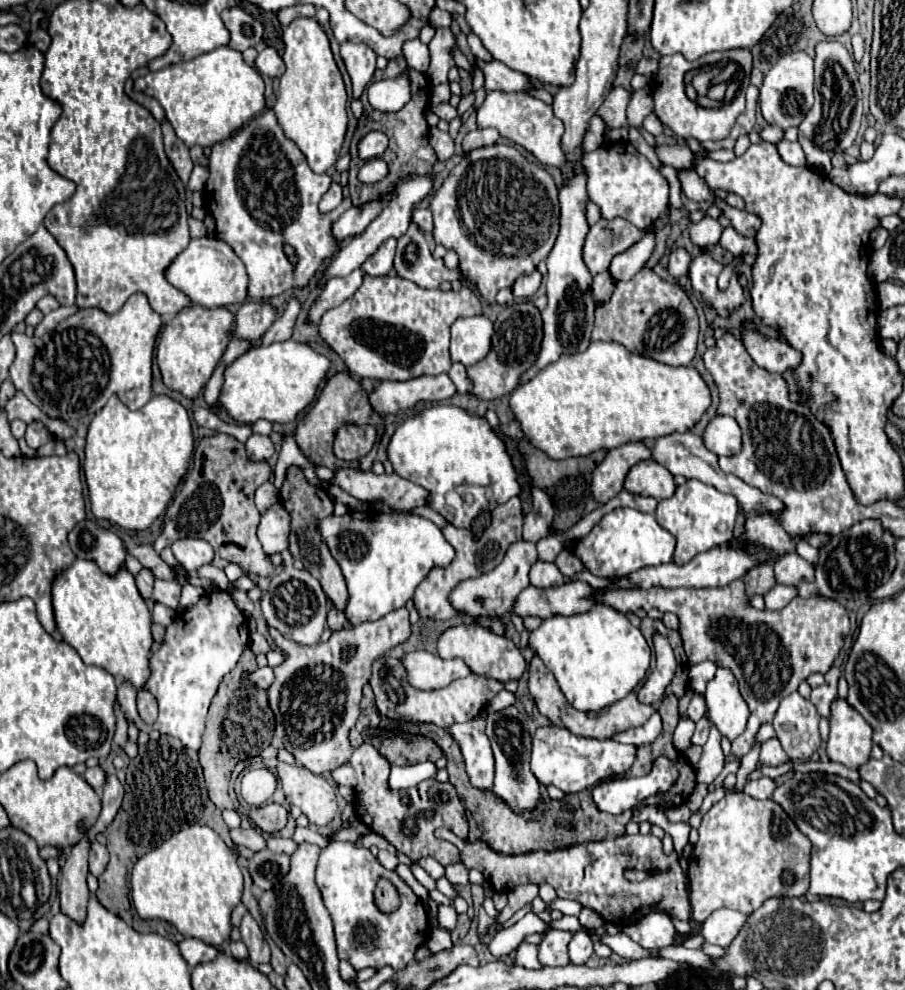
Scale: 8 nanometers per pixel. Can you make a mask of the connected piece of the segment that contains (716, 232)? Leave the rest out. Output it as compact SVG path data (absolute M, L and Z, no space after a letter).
M705 216L703 220L691 224L689 236L691 236L691 240L719 240L721 226L719 226L717 220Z

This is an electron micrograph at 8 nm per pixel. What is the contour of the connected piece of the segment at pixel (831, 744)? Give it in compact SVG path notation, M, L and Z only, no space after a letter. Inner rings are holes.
M839 696L831 702L829 724L831 732L827 740L827 756L833 762L857 770L857 766L869 760L873 744L871 726L845 698Z

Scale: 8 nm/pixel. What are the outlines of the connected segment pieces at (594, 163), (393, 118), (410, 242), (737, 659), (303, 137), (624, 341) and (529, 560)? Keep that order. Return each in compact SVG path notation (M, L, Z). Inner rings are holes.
M603 144L597 150L585 154L583 162L589 176L589 200L593 200L601 208L601 214L607 220L625 218L633 226L645 228L667 210L669 182L631 144Z
M395 58L395 60L389 60L389 66L385 70L377 70L375 72L375 78L373 80L385 80L385 78L391 78L389 74L403 74L403 72L409 72L409 78L411 78L411 100L399 110L399 112L381 112L381 110L375 110L369 102L367 102L367 96L363 94L361 102L363 102L363 116L359 120L359 128L357 128L357 134L355 136L361 136L361 134L367 134L367 132L373 132L373 130L379 130L383 132L387 138L389 138L389 146L387 150L383 152L383 160L387 162L389 166L389 174L377 182L377 184L363 184L357 180L357 172L361 168L361 158L357 154L357 138L353 138L353 144L351 144L351 168L349 168L349 190L351 190L351 200L353 200L353 206L365 206L373 200L377 200L379 196L377 194L385 194L385 192L391 192L393 186L411 176L411 174L419 174L419 172L429 172L433 168L433 164L437 162L437 154L435 150L431 148L429 144L429 126L425 122L425 110L429 108L429 80L425 74L417 72L417 70L409 70L405 58Z
M411 224L409 230L397 240L395 270L401 278L409 278L421 288L439 288L443 280L463 280L459 270L449 270L443 260L435 260L431 256L423 230L417 224Z
M733 580L727 586L717 586L717 588L677 588L677 590L613 590L601 596L603 604L611 604L619 612L637 612L637 610L651 610L657 608L661 612L673 612L679 616L681 624L681 638L683 638L683 648L689 656L691 664L697 664L699 660L713 660L717 666L729 666L733 670L735 678L739 680L741 696L749 704L751 716L747 730L735 738L731 744L731 754L735 758L745 756L753 746L755 746L755 736L761 724L773 722L773 716L779 708L779 702L789 696L791 692L797 690L797 686L807 680L811 674L825 674L833 660L837 658L845 636L849 632L849 616L847 610L825 598L793 598L785 608L781 610L755 610L753 606L745 606L745 586L743 580Z
M297 18L283 30L283 62L287 66L279 84L279 98L273 106L287 138L295 140L313 172L323 174L341 152L347 134L347 92L335 64L329 36L315 18Z
M641 268L631 280L617 282L613 296L597 306L591 342L617 342L629 352L653 358L669 366L687 366L697 350L699 316L679 284Z
M519 540L515 544L509 546L503 562L493 568L491 572L487 574L481 574L479 578L469 578L465 582L461 582L461 586L457 586L457 590L453 590L453 594L449 596L449 600L453 602L453 606L467 614L469 618L475 618L475 616L481 616L481 614L489 614L489 616L507 616L515 602L517 602L517 596L521 594L521 590L525 590L529 586L529 570L531 566L537 562L537 550L535 550L535 544L533 542L525 542L525 540ZM489 602L495 602L497 606L493 610L487 610L487 604Z

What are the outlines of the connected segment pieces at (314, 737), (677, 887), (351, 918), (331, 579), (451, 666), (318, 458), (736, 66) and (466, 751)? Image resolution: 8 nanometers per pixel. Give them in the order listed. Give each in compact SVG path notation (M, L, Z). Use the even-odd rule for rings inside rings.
M407 608L393 610L379 620L363 622L353 628L343 628L331 634L327 642L319 642L317 646L303 646L293 640L283 638L283 634L271 626L267 626L271 638L279 646L281 654L285 656L283 664L275 666L275 682L269 686L269 706L275 714L275 736L283 742L283 748L295 756L295 762L311 770L313 774L331 772L349 762L353 754L353 746L349 742L349 732L359 718L359 702L363 696L363 686L369 682L371 676L371 662L389 652L393 646L405 642L411 636L409 612Z
M445 828L435 830L437 838L449 840L459 848L461 862L467 868L479 870L489 886L495 892L509 892L513 886L521 884L551 884L557 890L559 898L569 898L581 902L585 908L595 910L603 916L605 922L613 922L619 926L625 926L625 914L627 914L627 926L641 920L645 914L651 912L665 912L669 916L677 916L681 920L689 920L691 916L691 904L689 904L689 890L687 890L687 878L683 884L683 872L677 862L677 854L671 856L663 854L661 840L653 834L637 834L637 836L617 836L615 840L601 840L601 842L587 842L587 844L575 844L569 848L559 850L537 850L537 852L523 852L523 854L501 854L497 850L473 850L473 846L463 846L463 840L459 840L453 832L447 832ZM637 868L637 870L653 870L651 876L647 876L643 882L631 884L625 878L625 870Z
M331 842L319 856L315 882L335 926L339 958L347 960L355 970L363 970L367 966L391 966L395 970L403 970L413 960L415 950L427 942L429 916L425 906L399 874L383 868L369 850L357 848L353 842ZM383 876L397 886L401 896L401 906L391 914L379 912L373 902L375 884Z
M289 466L287 474L285 474L283 488L281 488L281 504L285 506L285 510L291 516L289 552L293 554L293 558L299 558L305 564L305 570L309 574L313 574L321 582L325 594L335 602L335 606L339 610L343 610L345 602L347 602L345 578L341 574L341 568L339 568L337 560L331 556L331 550L323 542L321 532L319 532L319 520L323 520L323 518L333 514L333 500L329 498L329 494L325 490L309 486L309 482L305 480L305 474L303 474L303 470L299 466Z
M427 650L411 652L403 658L403 662L409 674L409 682L413 682L413 686L417 686L419 690L437 690L457 678L473 674L461 658L443 660L441 656Z
M337 372L333 374L327 384L323 386L319 398L315 400L315 404L311 406L311 410L303 416L303 420L297 424L295 430L295 440L297 446L301 448L301 452L315 464L315 466L327 466L327 468L335 468L335 456L333 456L333 434L335 434L335 422L361 422L361 424L373 424L377 428L379 438L385 432L385 424L383 424L383 416L377 414L371 406L369 406L369 390L363 388L361 380L357 376L351 376L347 372Z
M737 48L737 50L727 50L727 52L713 52L707 54L695 62L685 60L681 54L671 54L671 56L661 56L659 60L659 72L655 76L653 82L653 100L655 100L655 114L657 118L669 126L673 130L673 134L677 138L695 138L699 142L707 142L707 140L721 140L729 134L729 130L733 128L733 122L737 120L737 116L745 110L745 88L749 86L749 72L751 72L751 64L753 64L753 56L749 50L745 48ZM721 62L721 68L733 68L733 76L729 78L729 86L727 88L727 96L723 98L719 108L701 108L697 102L691 102L685 94L685 74L693 68L701 68L701 66L713 66Z
M479 718L469 720L465 724L453 724L447 730L461 746L471 784L477 788L491 788L495 766L493 766L491 744L485 734L485 720Z

